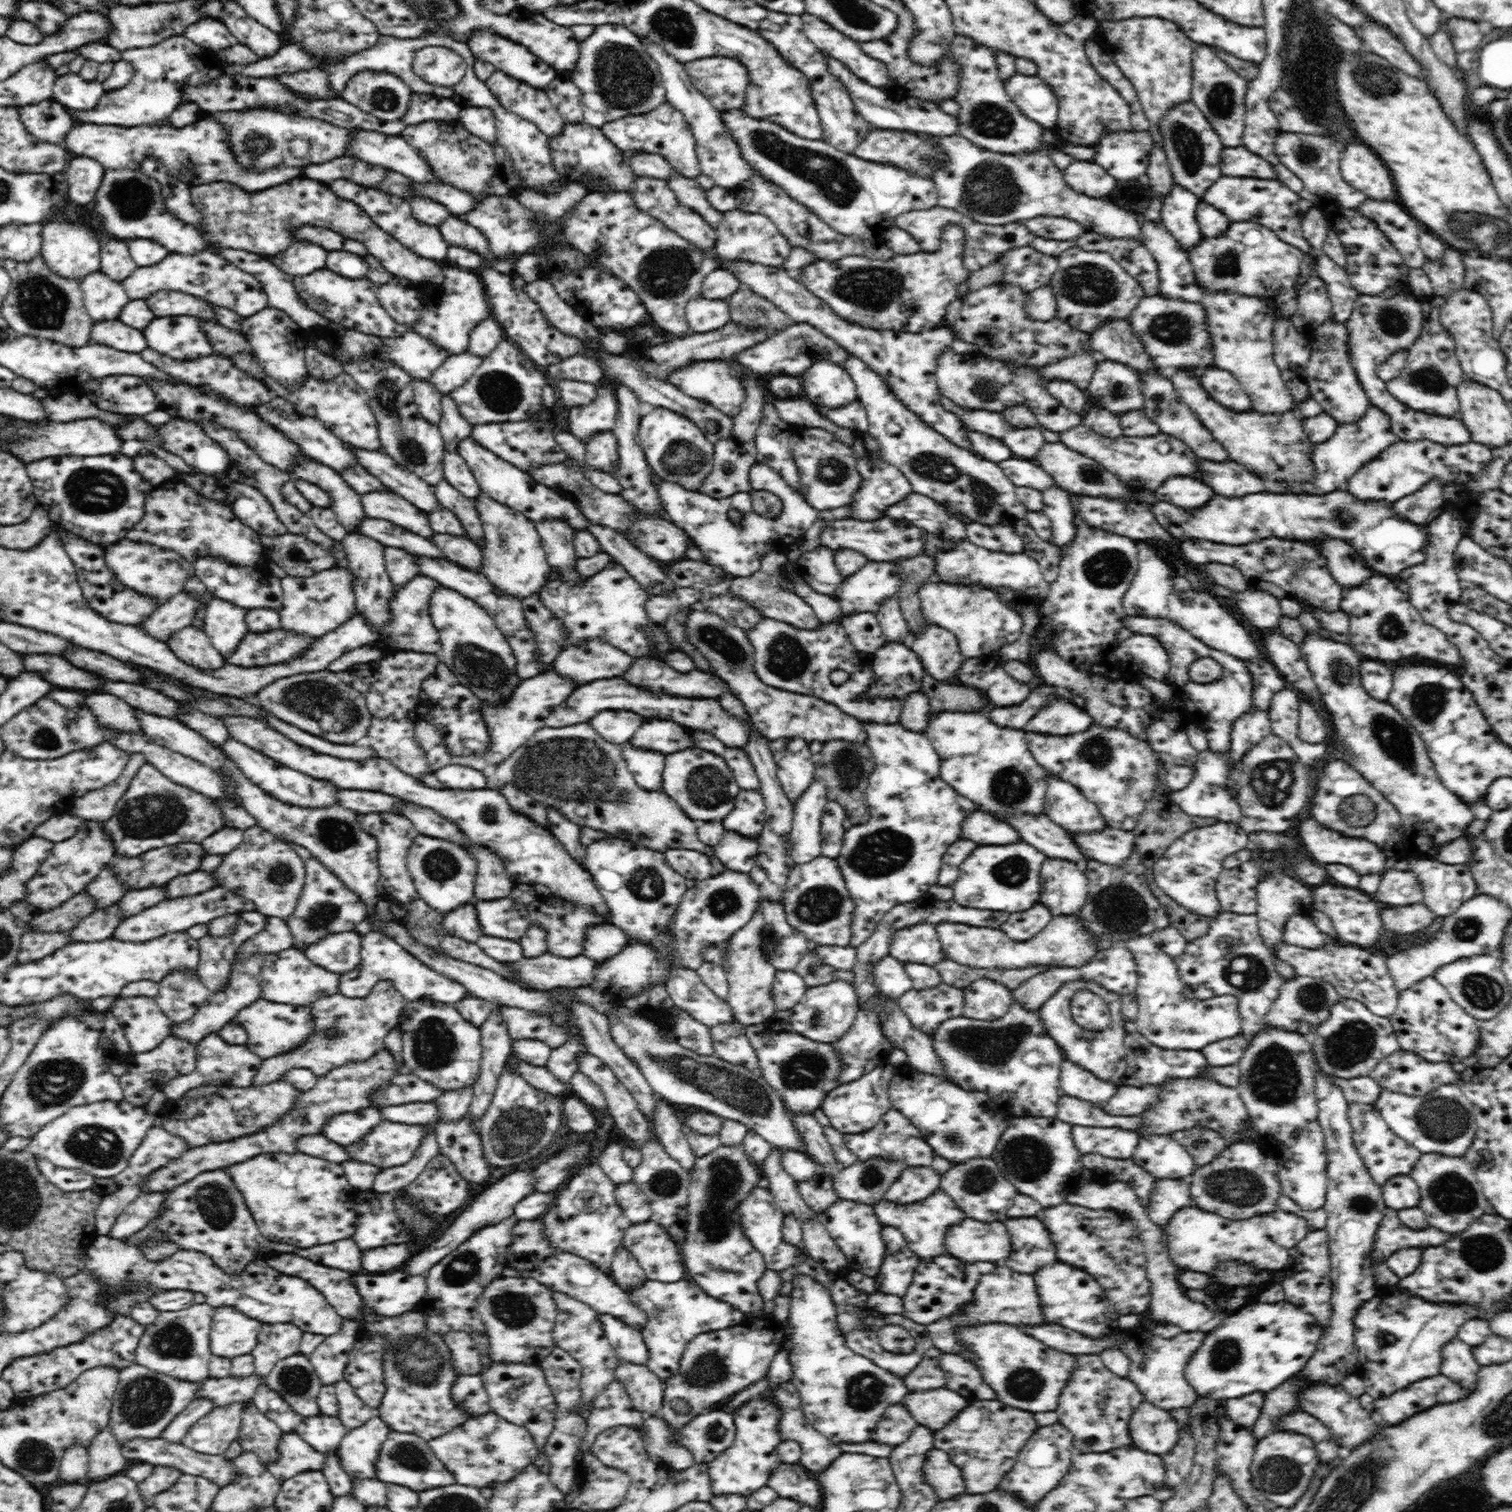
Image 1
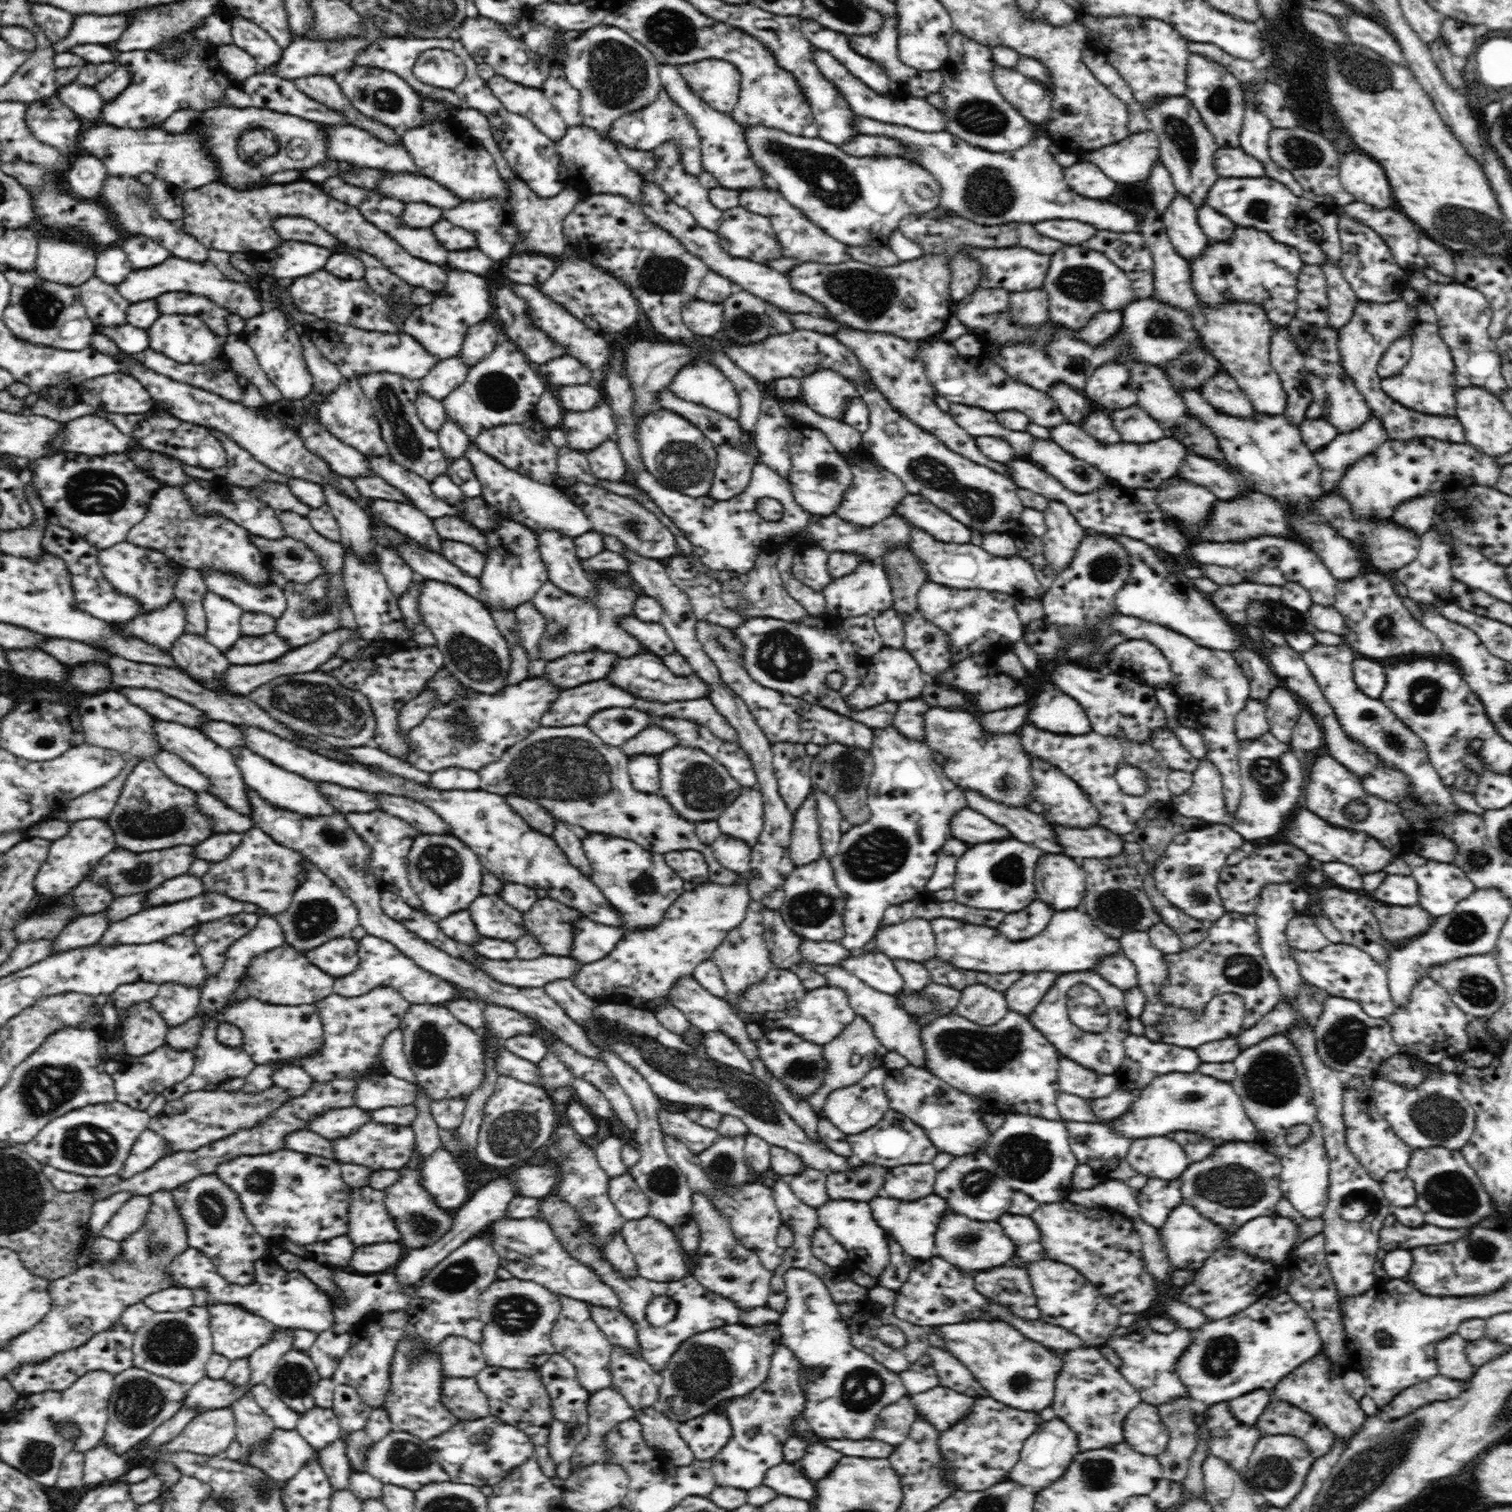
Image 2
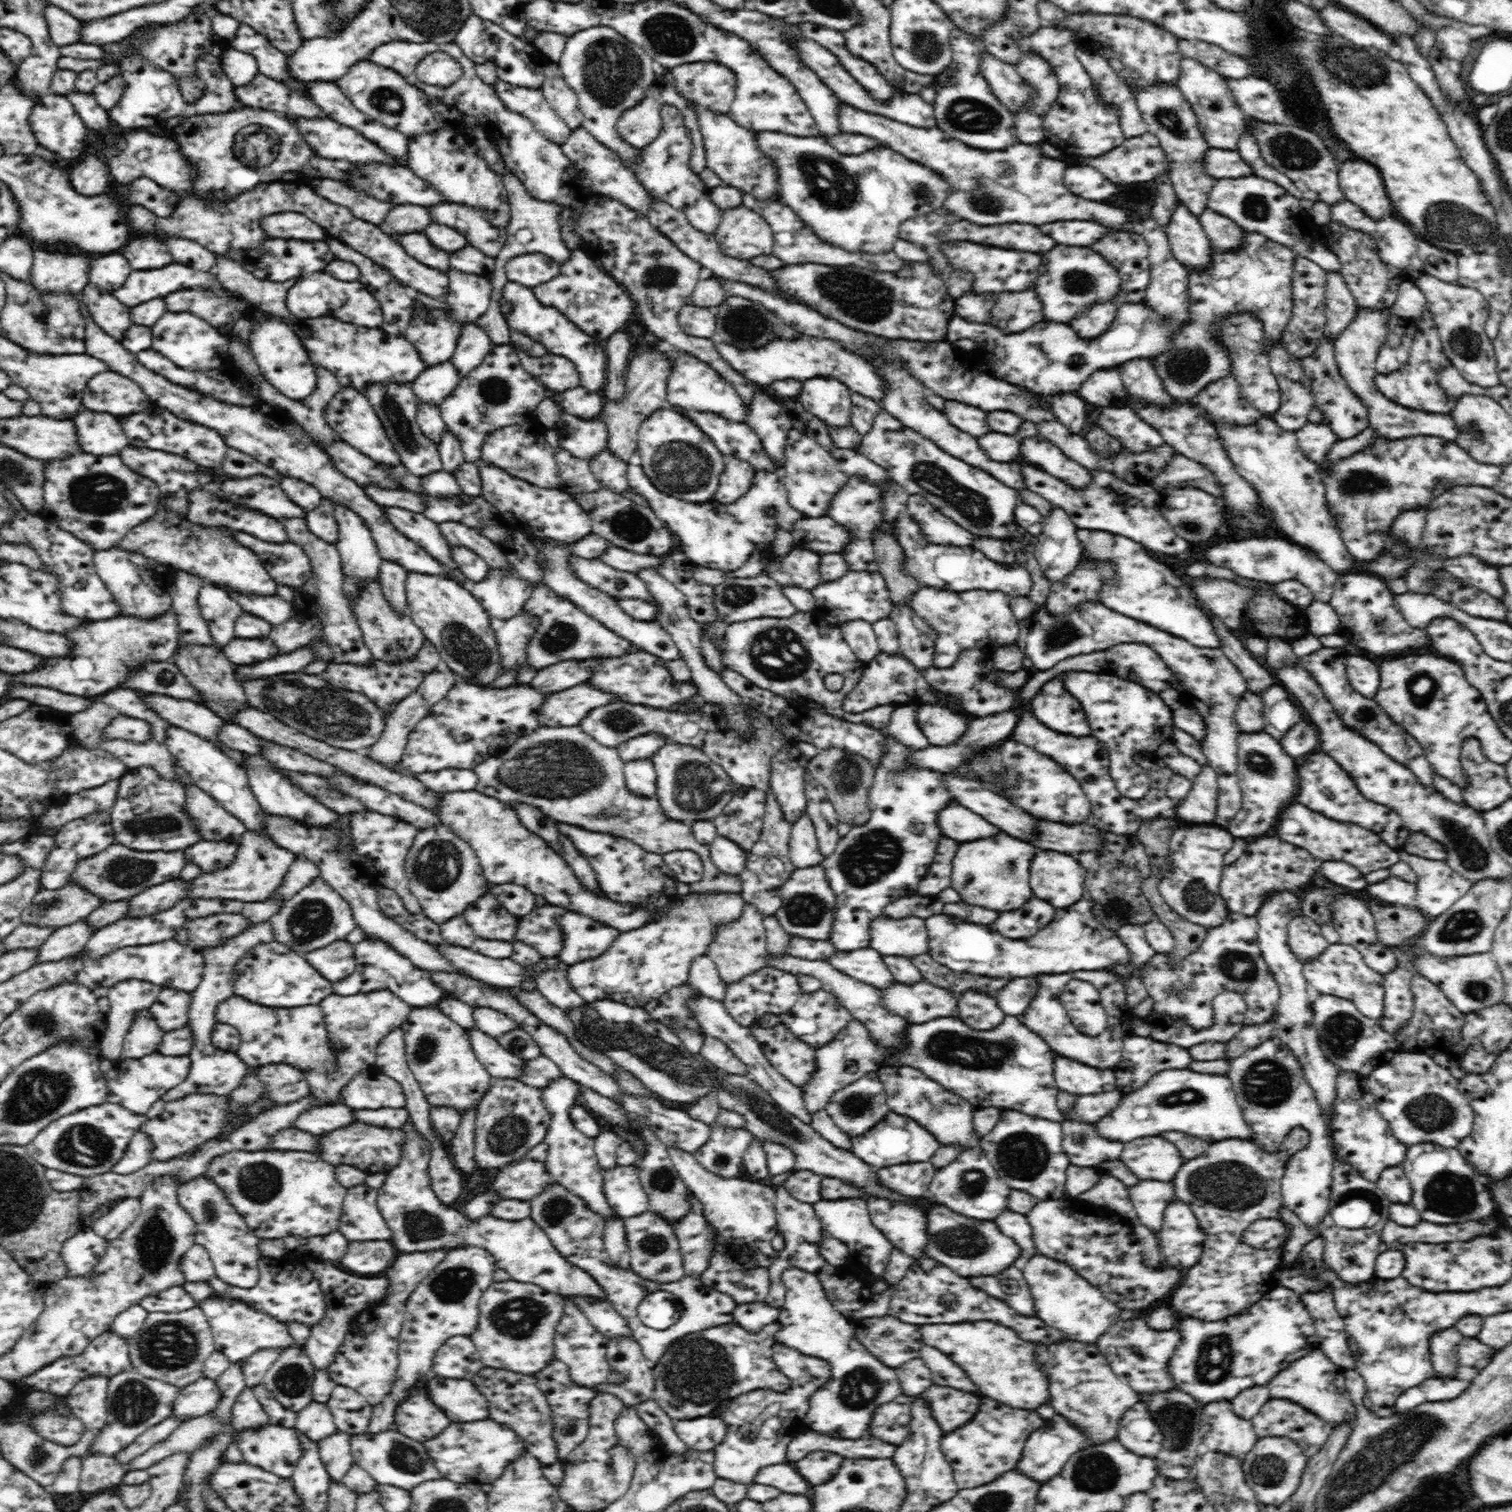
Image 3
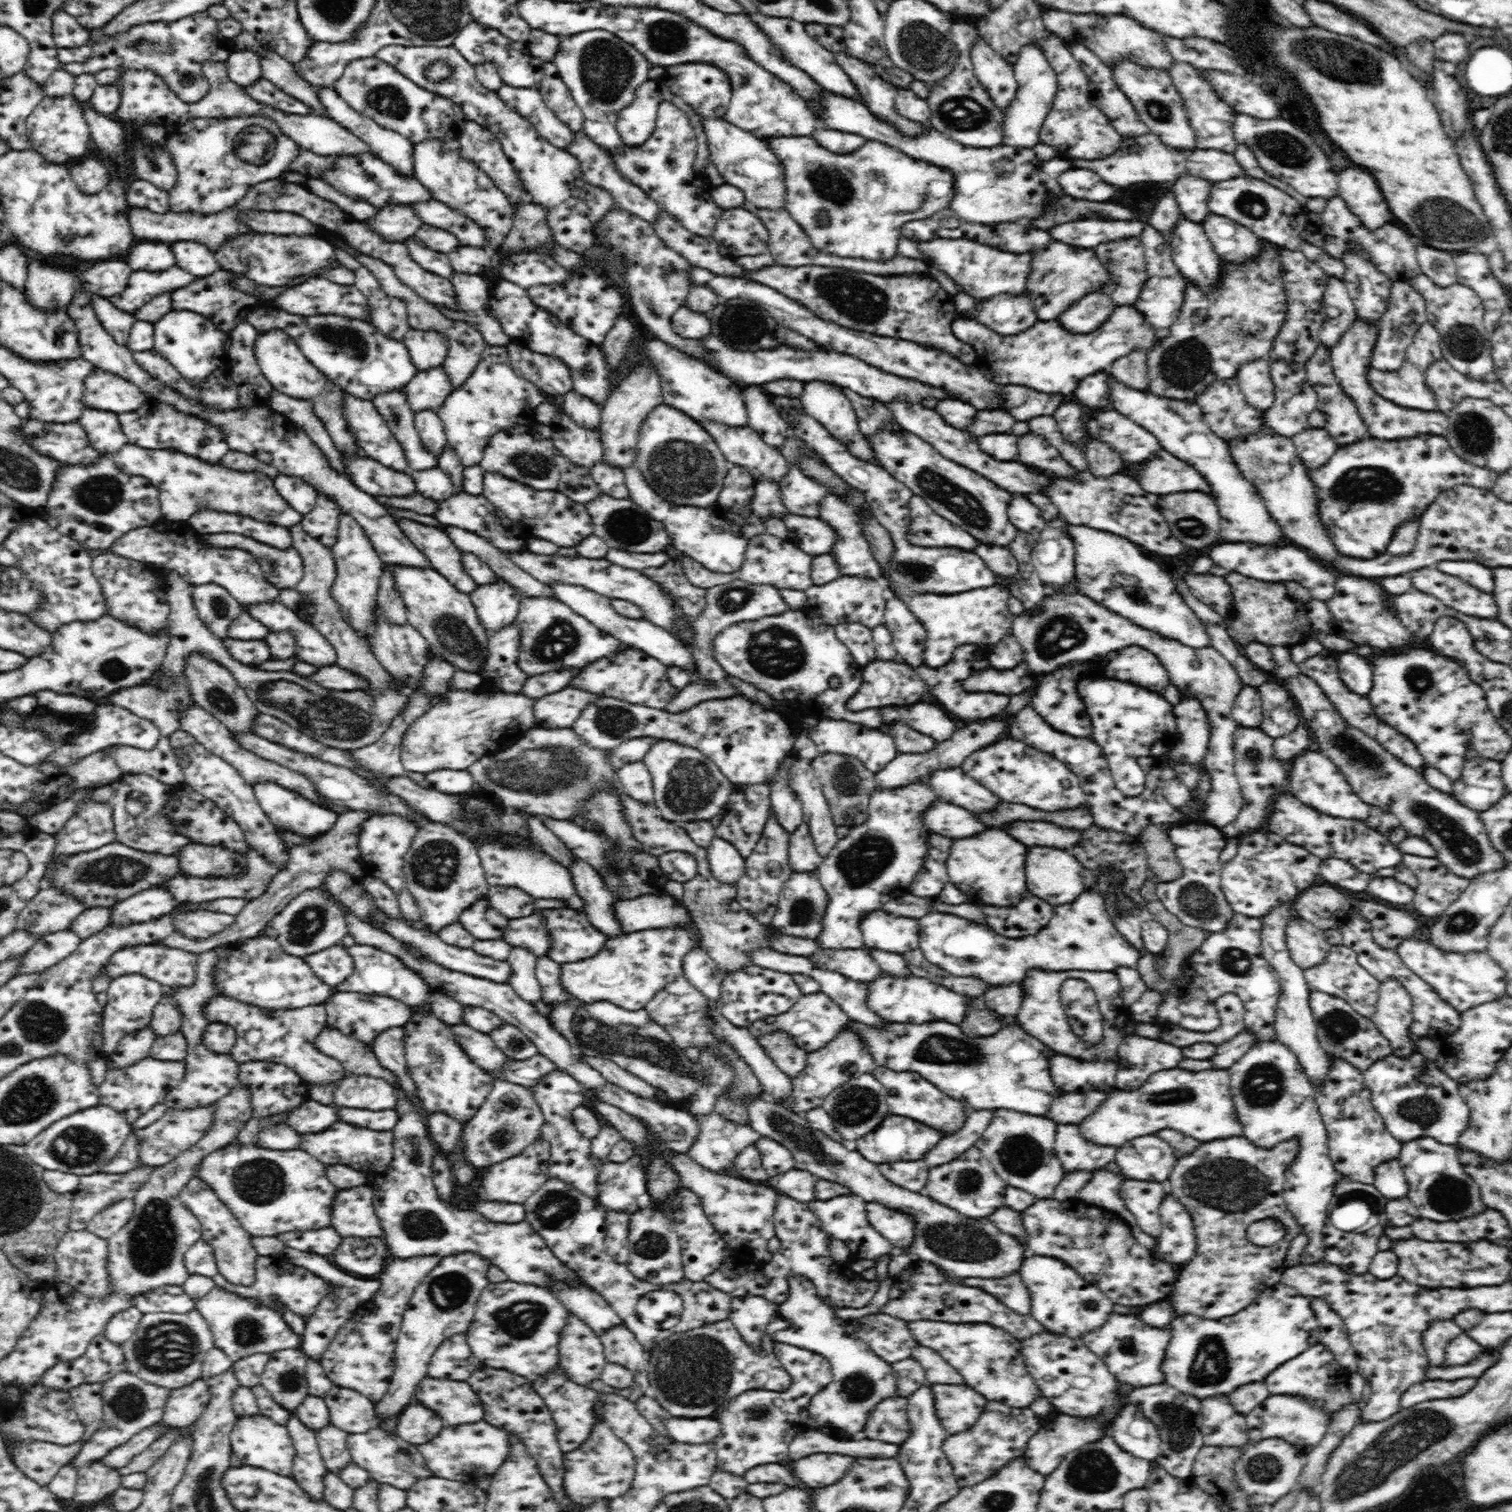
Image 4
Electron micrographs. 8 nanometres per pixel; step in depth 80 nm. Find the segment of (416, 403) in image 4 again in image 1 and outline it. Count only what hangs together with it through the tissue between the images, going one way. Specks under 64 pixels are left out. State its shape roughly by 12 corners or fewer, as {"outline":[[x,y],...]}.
{"outline":[[482,356],[448,358],[427,380],[441,395],[462,386]]}

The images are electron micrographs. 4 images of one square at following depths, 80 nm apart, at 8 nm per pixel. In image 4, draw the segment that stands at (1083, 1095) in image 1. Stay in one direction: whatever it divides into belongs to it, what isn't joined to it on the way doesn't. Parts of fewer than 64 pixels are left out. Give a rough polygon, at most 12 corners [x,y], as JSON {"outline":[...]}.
{"outline":[[1055,1053],[1053,1083],[1071,1093],[1110,1093],[1116,1062]]}

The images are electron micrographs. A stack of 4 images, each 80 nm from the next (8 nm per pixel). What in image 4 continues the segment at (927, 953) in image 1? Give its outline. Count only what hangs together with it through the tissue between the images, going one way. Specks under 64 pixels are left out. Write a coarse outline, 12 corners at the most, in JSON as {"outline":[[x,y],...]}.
{"outline":[[867,912],[869,949],[903,955],[919,948],[918,919]]}

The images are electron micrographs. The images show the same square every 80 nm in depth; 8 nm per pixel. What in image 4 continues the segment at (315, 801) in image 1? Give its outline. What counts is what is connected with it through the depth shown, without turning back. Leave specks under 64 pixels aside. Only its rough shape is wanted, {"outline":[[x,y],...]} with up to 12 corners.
{"outline":[[256,784],[259,805],[277,830],[319,837],[336,811],[278,785]]}

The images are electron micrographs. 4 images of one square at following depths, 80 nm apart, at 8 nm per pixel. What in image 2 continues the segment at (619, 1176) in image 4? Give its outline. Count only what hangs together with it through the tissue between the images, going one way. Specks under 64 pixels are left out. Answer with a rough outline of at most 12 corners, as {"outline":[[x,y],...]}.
{"outline":[[629,1171],[609,1177],[608,1193],[626,1220],[649,1215],[649,1199]]}

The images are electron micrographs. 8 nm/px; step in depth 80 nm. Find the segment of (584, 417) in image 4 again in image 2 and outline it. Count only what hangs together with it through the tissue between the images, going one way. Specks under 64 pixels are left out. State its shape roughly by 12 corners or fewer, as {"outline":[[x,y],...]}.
{"outline":[[592,384],[561,386],[561,406],[570,412],[596,408],[601,388]]}

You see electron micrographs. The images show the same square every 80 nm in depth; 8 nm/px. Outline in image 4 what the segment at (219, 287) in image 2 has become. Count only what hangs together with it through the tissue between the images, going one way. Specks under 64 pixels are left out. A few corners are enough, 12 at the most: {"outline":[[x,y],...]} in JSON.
{"outline":[[177,264],[162,272],[132,271],[110,301],[134,315],[161,292],[196,278]]}

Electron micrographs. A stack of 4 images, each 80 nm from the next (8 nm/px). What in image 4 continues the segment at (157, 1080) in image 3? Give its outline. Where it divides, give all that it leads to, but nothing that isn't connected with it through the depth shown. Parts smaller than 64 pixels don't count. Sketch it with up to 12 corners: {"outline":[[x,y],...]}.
{"outline":[[184,1060],[108,1069],[101,1102],[133,1125],[163,1103]]}

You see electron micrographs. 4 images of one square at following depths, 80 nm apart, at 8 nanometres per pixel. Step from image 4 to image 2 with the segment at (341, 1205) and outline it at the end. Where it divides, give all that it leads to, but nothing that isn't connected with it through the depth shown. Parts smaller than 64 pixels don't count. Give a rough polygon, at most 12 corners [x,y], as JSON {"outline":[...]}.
{"outline":[[353,1188],[348,1236],[356,1246],[400,1240],[384,1192]]}

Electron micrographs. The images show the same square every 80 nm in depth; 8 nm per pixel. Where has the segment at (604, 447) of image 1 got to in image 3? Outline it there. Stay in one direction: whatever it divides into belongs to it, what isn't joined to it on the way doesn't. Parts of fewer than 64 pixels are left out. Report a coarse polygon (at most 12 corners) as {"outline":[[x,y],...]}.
{"outline":[[606,448],[590,458],[601,488],[621,494],[629,489],[628,463]]}

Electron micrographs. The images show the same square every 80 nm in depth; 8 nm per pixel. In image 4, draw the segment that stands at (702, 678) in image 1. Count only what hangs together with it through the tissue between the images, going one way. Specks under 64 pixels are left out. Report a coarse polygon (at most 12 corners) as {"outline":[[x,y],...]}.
{"outline":[[627,648],[589,663],[571,688],[663,710],[667,667]]}

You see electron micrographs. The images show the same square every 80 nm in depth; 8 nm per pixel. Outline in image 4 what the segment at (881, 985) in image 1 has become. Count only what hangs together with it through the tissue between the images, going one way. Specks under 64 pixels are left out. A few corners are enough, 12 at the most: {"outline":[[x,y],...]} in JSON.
{"outline":[[864,948],[820,949],[818,968],[864,983],[884,973]]}

